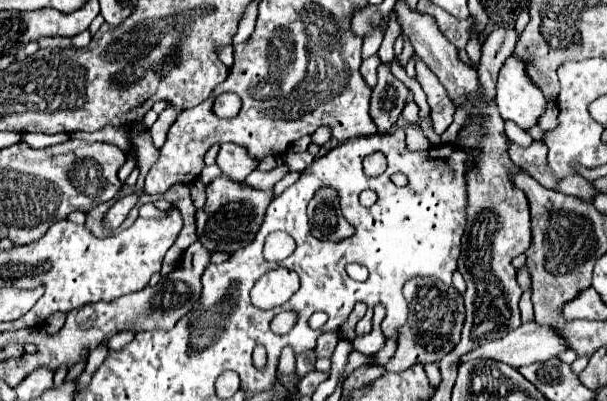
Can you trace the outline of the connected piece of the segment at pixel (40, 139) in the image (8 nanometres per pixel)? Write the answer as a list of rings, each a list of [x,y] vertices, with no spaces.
[[[25,133],[25,135],[21,135],[21,141],[27,143],[29,147],[33,147],[33,149],[43,149],[43,147],[49,147],[49,145],[57,145],[57,143],[63,143],[67,139],[69,139],[67,133],[55,133],[55,135]]]

